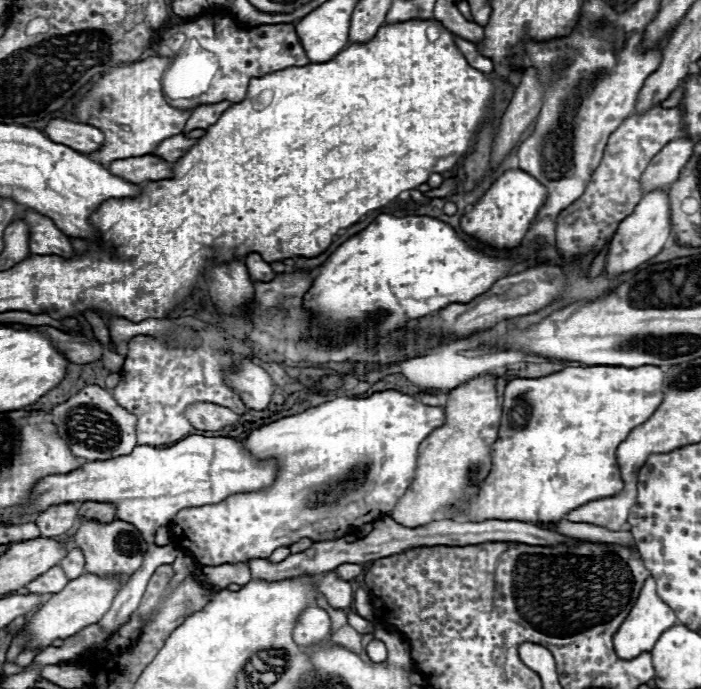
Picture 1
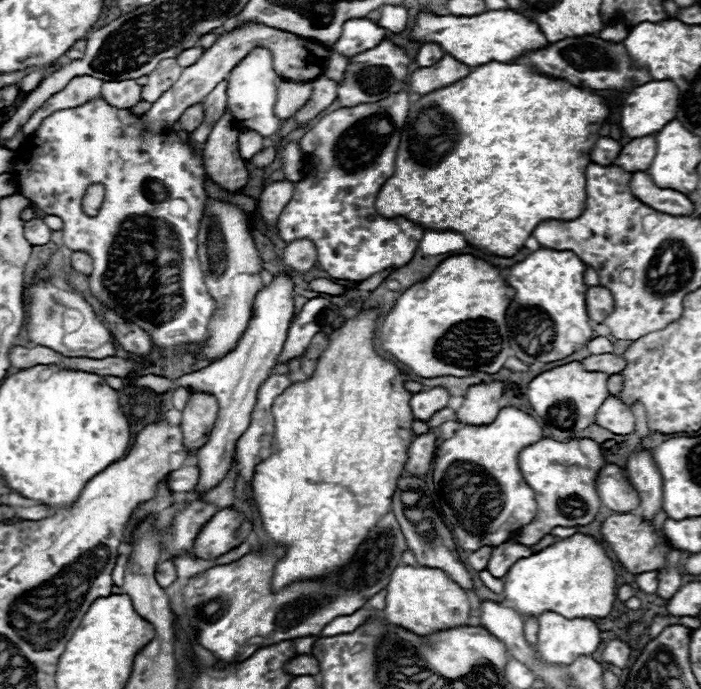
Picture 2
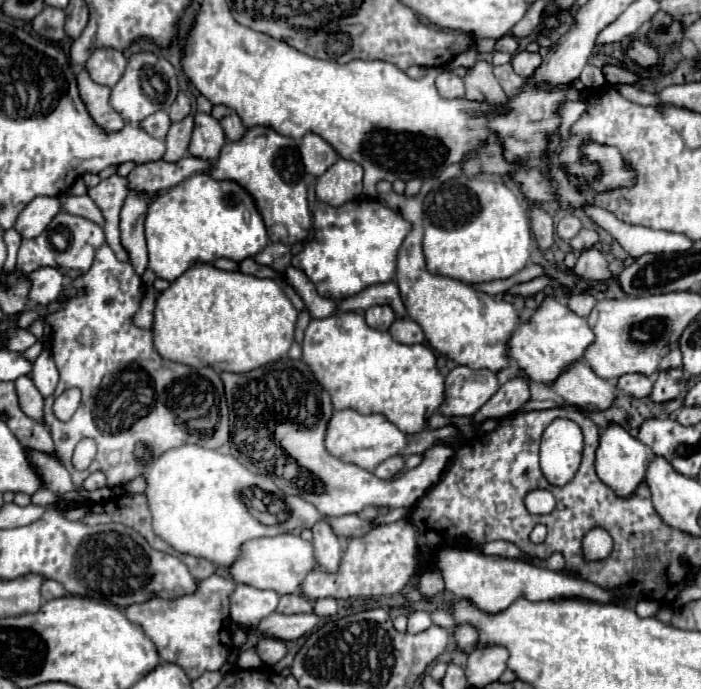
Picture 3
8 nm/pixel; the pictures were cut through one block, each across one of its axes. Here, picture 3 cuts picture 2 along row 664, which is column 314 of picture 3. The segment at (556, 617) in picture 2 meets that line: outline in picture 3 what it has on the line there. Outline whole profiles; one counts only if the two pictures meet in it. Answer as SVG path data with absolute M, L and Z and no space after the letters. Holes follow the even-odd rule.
M278 534L270 538L248 540L240 548L240 558L228 566L230 578L236 584L248 584L278 594L294 594L310 570L318 568L314 562L314 546L296 534Z

